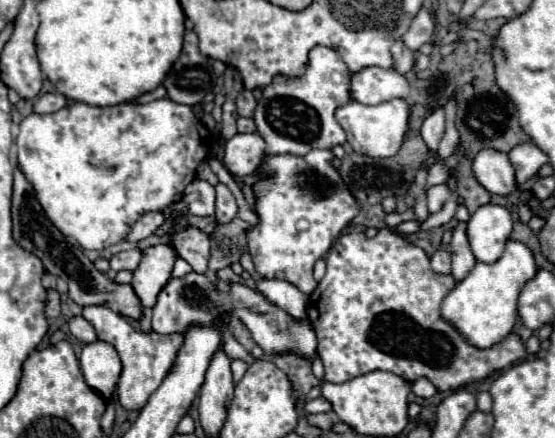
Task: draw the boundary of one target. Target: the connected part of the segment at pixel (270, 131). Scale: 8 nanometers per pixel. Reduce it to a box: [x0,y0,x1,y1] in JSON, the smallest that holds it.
[255,47,351,155]

